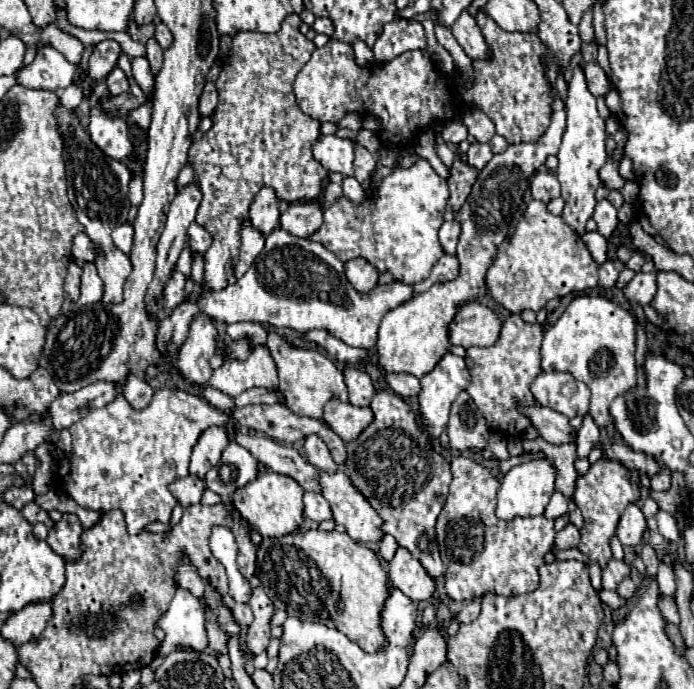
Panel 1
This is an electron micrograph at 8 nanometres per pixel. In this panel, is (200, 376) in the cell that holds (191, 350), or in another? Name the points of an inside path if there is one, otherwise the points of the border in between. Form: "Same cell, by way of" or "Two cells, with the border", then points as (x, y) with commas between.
Same cell, by way of (196, 372)

